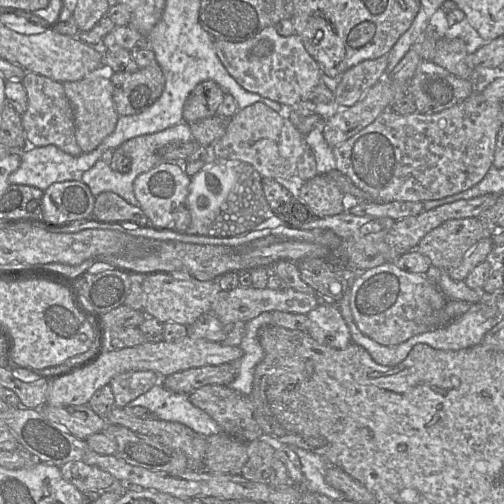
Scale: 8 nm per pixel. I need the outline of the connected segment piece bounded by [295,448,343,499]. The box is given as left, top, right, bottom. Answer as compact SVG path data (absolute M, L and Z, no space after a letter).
M295 448L295 450L301 462L303 488L311 493L326 495L332 499L343 498L341 492L325 482L325 470L328 465L332 464L311 451L301 448Z

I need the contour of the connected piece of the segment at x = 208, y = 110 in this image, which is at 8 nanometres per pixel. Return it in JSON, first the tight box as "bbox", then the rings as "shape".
{"bbox":[182,80,224,124],"shape":[[[207,80],[199,83],[185,101],[182,113],[183,122],[191,124],[216,116],[224,97],[224,91],[215,81]]]}

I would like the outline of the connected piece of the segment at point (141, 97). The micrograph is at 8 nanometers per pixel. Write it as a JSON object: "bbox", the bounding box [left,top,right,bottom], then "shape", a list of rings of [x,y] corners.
{"bbox":[108,64,165,116],"shape":[[[159,64],[139,68],[133,73],[108,73],[112,97],[119,116],[144,112],[161,96],[165,77]]]}

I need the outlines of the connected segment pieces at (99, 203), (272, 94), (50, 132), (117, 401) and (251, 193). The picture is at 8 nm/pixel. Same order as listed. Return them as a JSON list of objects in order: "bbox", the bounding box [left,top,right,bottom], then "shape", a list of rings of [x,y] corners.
[{"bbox":[92,191,149,224],"shape":[[[110,191],[102,192],[95,197],[92,214],[102,220],[122,219],[144,224],[149,223],[140,207],[129,204],[118,194]]]},{"bbox":[214,26,322,107],"shape":[[[268,26],[244,42],[214,40],[216,54],[228,73],[245,90],[287,107],[313,100],[313,91],[321,84],[322,72],[296,34],[281,36],[275,26]]]},{"bbox":[21,72,83,156],"shape":[[[26,72],[21,82],[28,98],[27,109],[21,116],[21,121],[29,146],[54,145],[72,156],[81,155],[83,152],[75,138],[73,110],[65,94],[63,83],[33,72]]]},{"bbox":[109,371,161,406],"shape":[[[130,371],[115,376],[109,382],[114,396],[114,406],[126,406],[150,390],[161,379],[154,371]]]},{"bbox":[186,160,271,238],"shape":[[[215,160],[206,165],[191,178],[186,204],[191,212],[188,231],[193,235],[229,238],[255,230],[264,221],[271,219],[270,208],[262,187],[262,176],[248,163],[238,160]]]}]

